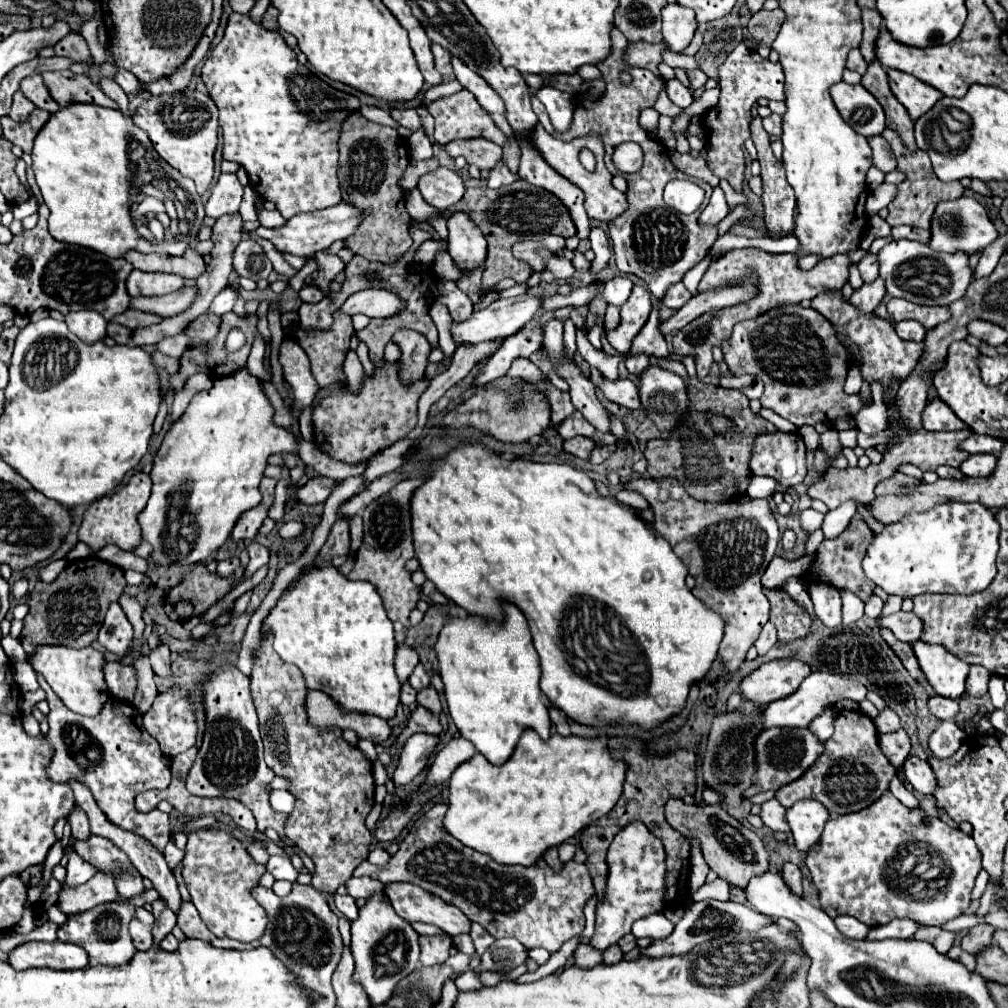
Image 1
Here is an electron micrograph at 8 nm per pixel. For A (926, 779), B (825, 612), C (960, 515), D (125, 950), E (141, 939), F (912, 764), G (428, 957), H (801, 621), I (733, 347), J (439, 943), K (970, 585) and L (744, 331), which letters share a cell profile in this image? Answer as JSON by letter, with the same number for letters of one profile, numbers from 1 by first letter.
{"A":1,"B":2,"C":3,"D":4,"E":5,"F":1,"G":6,"H":7,"I":8,"J":6,"K":3,"L":8}

